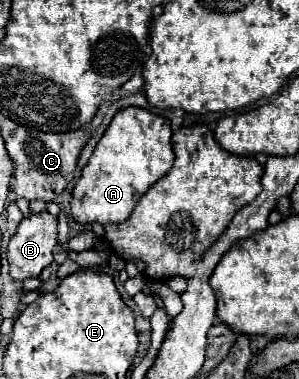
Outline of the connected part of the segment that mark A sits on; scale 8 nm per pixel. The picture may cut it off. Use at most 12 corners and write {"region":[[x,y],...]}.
{"region":[[119,110],[71,196],[113,224],[173,166],[171,122]]}

